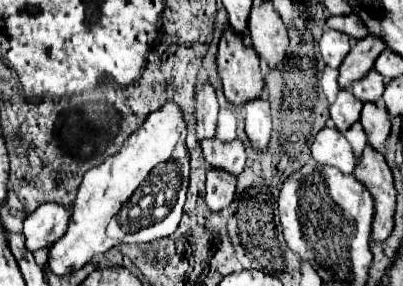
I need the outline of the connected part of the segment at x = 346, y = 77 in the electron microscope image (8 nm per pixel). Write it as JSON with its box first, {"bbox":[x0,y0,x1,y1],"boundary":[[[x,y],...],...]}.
{"bbox":[339,34,385,88],"boundary":[[[367,34],[361,40],[355,40],[351,52],[345,56],[343,64],[339,66],[339,86],[351,88],[351,84],[363,78],[375,64],[375,58],[385,50],[385,40],[373,34]]]}

